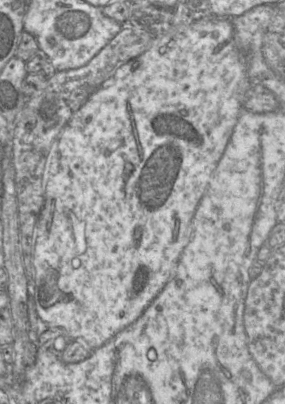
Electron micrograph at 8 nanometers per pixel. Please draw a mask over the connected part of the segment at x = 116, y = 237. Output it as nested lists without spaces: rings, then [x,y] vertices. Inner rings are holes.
[[[203,18],[191,24],[179,26],[169,31],[168,33],[152,38],[150,46],[144,53],[119,66],[111,74],[111,76],[106,81],[104,81],[103,84],[90,96],[85,104],[72,116],[72,118],[54,140],[46,160],[43,175],[44,204],[38,217],[35,236],[33,239],[32,279],[34,281],[35,308],[38,317],[42,320],[46,327],[61,328],[65,330],[65,332],[72,340],[80,340],[90,349],[95,350],[104,345],[117,333],[130,326],[143,314],[143,312],[162,291],[162,289],[165,287],[165,285],[171,279],[175,272],[176,266],[191,236],[194,215],[202,199],[202,196],[205,193],[208,183],[210,182],[212,173],[224,153],[239,112],[242,109],[243,95],[250,84],[251,82],[247,75],[246,62],[234,41],[234,28],[231,18]]]

